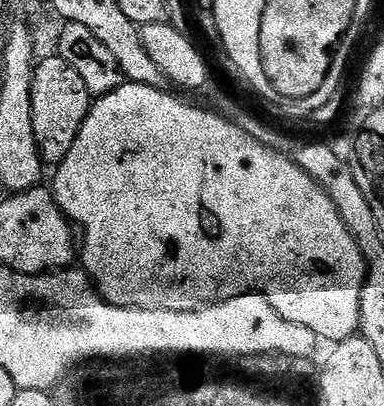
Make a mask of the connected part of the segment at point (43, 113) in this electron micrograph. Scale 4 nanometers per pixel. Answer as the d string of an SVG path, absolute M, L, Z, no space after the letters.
M51 53L48 59L40 58L33 73L33 133L37 141L37 149L44 164L58 165L69 157L69 149L73 149L73 141L77 141L77 133L81 133L81 125L91 111L93 96L85 89L85 81L77 74L77 69L69 65L57 53Z

